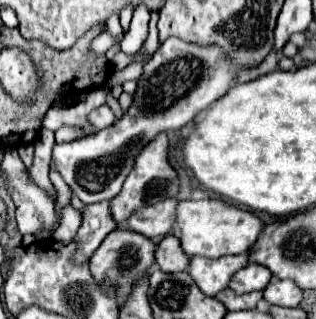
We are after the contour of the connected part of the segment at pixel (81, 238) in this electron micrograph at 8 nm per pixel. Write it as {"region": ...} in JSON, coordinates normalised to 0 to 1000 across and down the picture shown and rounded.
{"region":[[[316,633],[316,639],[285,639],[266,646],[259,658],[259,708],[234,740],[234,765],[247,771],[234,815],[247,828],[266,828],[285,815],[285,803],[297,796],[297,784],[323,765],[323,752],[361,721],[361,690],[348,690],[348,665],[342,665],[342,633]]]}

